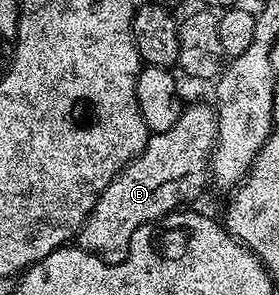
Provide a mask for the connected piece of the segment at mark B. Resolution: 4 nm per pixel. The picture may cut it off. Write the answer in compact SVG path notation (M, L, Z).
M209 103L194 104L190 107L187 105L181 111L180 117L169 126L172 127L162 131L161 134L153 133L148 143L144 145L142 153L132 159L105 190L100 191L95 208L88 213L88 218L75 235L75 245L81 250L90 252L99 261L121 262L128 255L128 245L138 228L142 228L147 222L159 222L181 204L192 204L192 201L207 188L208 182L210 183L212 151L216 149L218 136L215 109Z

